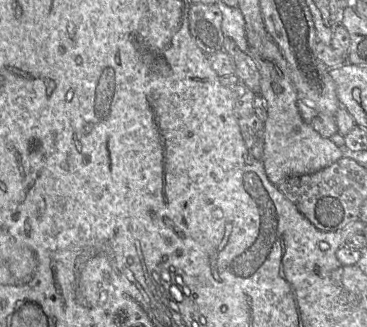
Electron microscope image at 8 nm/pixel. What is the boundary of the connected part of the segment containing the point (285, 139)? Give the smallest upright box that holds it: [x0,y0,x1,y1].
[249,35,342,186]

